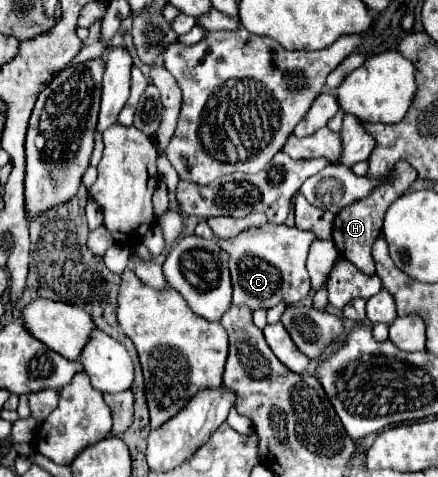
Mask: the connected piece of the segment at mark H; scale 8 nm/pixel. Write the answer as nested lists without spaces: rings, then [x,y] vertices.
[[[399,163],[393,171],[397,171],[397,177],[389,183],[389,185],[381,185],[377,187],[369,197],[361,199],[361,201],[355,201],[353,205],[349,207],[343,207],[337,217],[335,217],[335,227],[333,227],[333,241],[339,249],[339,253],[349,259],[359,271],[365,271],[369,275],[375,273],[375,263],[373,263],[373,257],[371,257],[371,245],[373,241],[377,239],[379,231],[381,231],[381,225],[383,225],[383,217],[385,217],[385,211],[389,209],[389,205],[401,195],[405,193],[405,189],[417,179],[417,173],[413,171],[411,165],[407,163]]]

